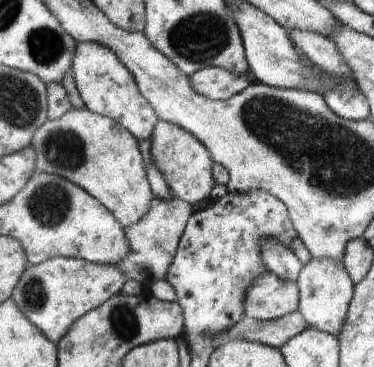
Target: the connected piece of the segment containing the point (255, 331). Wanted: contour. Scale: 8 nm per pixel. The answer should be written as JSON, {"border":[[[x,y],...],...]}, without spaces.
{"border":[[[300,310],[281,319],[259,321],[247,316],[235,326],[231,333],[224,334],[222,345],[231,339],[253,340],[276,348],[283,347],[290,339],[309,328],[309,323]]]}

